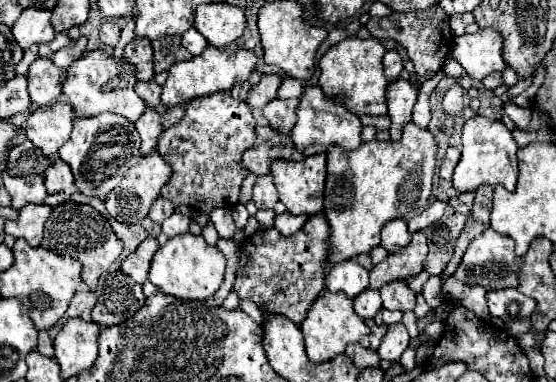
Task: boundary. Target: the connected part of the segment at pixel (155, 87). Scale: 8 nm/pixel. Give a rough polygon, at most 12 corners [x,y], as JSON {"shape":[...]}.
{"shape":[[154,79],[138,81],[136,93],[148,107],[164,111],[160,101],[162,85]]}

